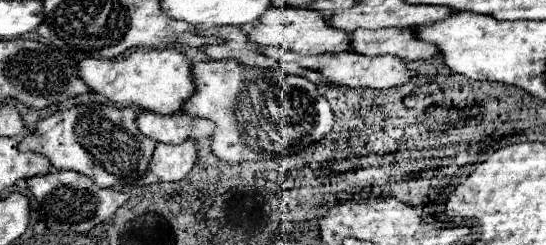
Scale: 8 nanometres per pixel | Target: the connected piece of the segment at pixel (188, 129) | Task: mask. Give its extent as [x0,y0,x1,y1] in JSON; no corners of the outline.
[138,110,212,144]

